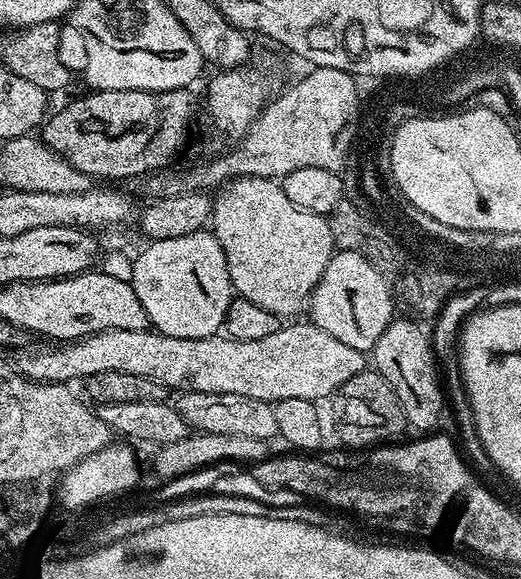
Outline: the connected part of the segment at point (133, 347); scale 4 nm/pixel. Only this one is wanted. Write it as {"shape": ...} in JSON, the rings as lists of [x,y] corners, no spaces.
{"shape":[[[292,321],[289,325],[281,325],[277,331],[270,333],[270,337],[258,337],[258,341],[242,341],[241,339],[233,339],[225,337],[223,334],[217,333],[206,337],[205,339],[179,339],[178,337],[170,337],[162,332],[149,329],[146,331],[131,331],[130,329],[114,329],[113,331],[97,331],[94,335],[87,335],[84,339],[75,341],[64,341],[59,345],[48,345],[45,351],[32,351],[33,349],[24,349],[19,352],[20,363],[18,362],[18,370],[20,374],[38,383],[62,383],[65,385],[71,384],[71,379],[83,380],[85,377],[96,373],[106,373],[107,370],[117,370],[118,373],[132,373],[135,376],[146,377],[154,382],[160,383],[167,389],[179,393],[181,391],[193,391],[194,393],[238,393],[238,397],[254,397],[258,401],[266,401],[275,405],[278,401],[286,401],[290,397],[302,397],[313,401],[327,400],[332,397],[340,386],[346,381],[354,377],[359,371],[365,370],[366,355],[365,352],[358,349],[350,349],[350,345],[338,341],[338,337],[330,337],[330,333],[326,333],[326,329],[318,329],[316,324],[311,321],[305,323],[296,323],[300,321]]]}

